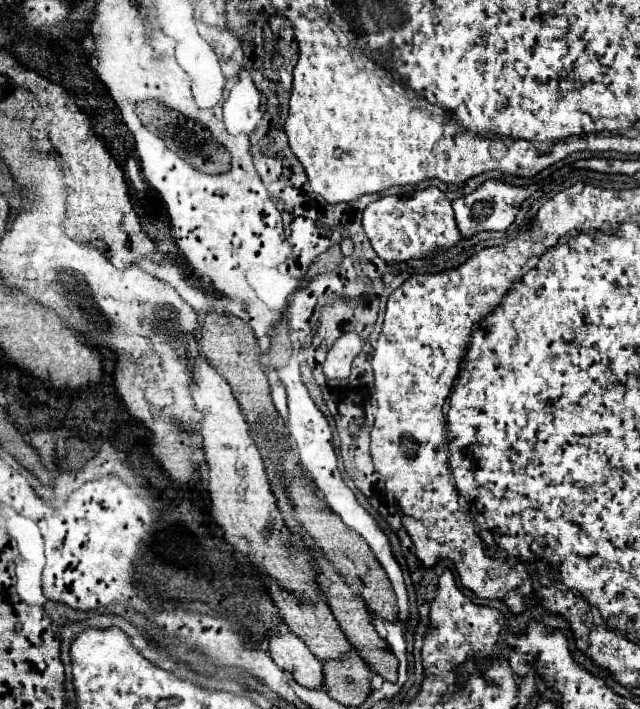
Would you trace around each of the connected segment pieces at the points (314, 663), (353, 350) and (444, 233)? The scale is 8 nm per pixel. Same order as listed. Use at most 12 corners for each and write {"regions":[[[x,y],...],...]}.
{"regions":[[[271,634],[269,654],[297,684],[323,686],[323,662],[295,634]],[[345,332],[327,352],[327,378],[347,378],[363,348],[355,332]],[[437,186],[383,196],[363,228],[385,262],[461,240]]]}

